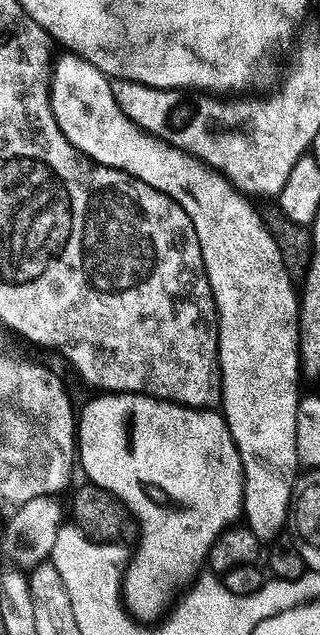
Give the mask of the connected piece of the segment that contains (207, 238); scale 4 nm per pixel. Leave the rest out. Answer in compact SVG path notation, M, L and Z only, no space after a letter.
M66 52L55 61L50 75L50 103L60 132L81 154L102 167L122 171L156 188L188 214L202 248L202 256L218 312L219 360L222 378L222 415L240 452L245 474L245 525L262 544L285 531L289 523L300 474L296 450L301 369L301 299L296 282L283 263L277 237L264 224L246 196L206 163L143 132L120 112L111 79L88 60Z

